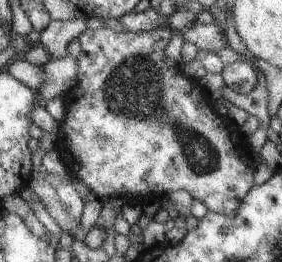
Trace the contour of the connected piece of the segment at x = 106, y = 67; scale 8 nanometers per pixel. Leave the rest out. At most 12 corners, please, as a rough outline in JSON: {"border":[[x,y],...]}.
{"border":[[88,28],[58,152],[97,197],[255,186],[173,31]]}

